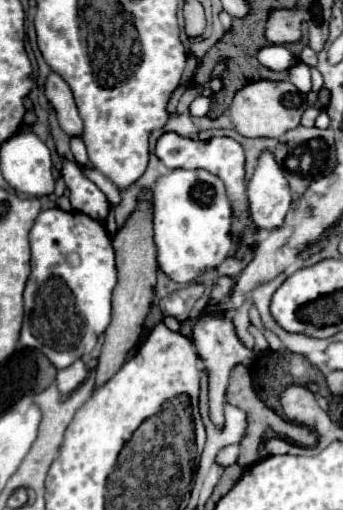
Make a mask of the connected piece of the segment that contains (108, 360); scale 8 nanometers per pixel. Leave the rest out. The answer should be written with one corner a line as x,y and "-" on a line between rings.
145,201
137,207
131,219
125,223
121,231
117,231
113,239
115,251
115,269
117,269
117,285
113,289
113,311
111,323
105,331
105,343
101,347
101,357
97,365
97,387
103,385
119,367
125,363
129,349
133,349
141,337
143,321
149,313
153,295
155,295
155,279
157,279
157,249
153,243
153,223
151,223
151,201

